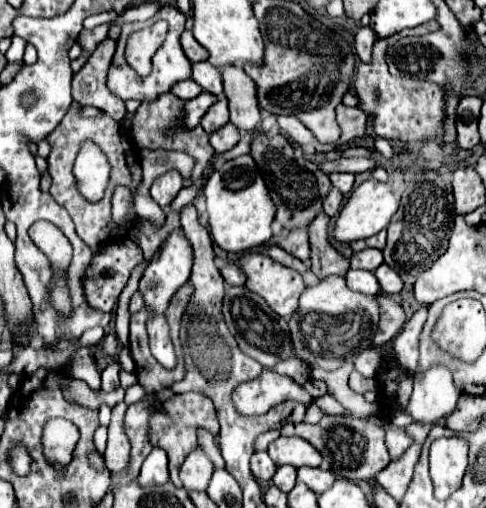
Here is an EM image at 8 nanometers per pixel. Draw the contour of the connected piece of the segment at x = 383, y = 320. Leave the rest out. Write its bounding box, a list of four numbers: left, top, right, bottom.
[374,295,406,345]

